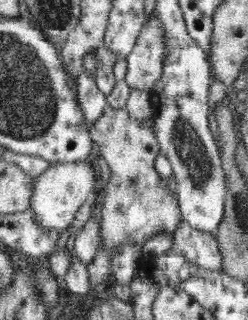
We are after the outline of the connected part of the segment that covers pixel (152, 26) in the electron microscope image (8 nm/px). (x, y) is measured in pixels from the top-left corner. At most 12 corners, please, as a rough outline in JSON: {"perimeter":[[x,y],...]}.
{"perimeter":[[151,18],[126,60],[131,90],[151,93],[161,74],[162,31]]}

